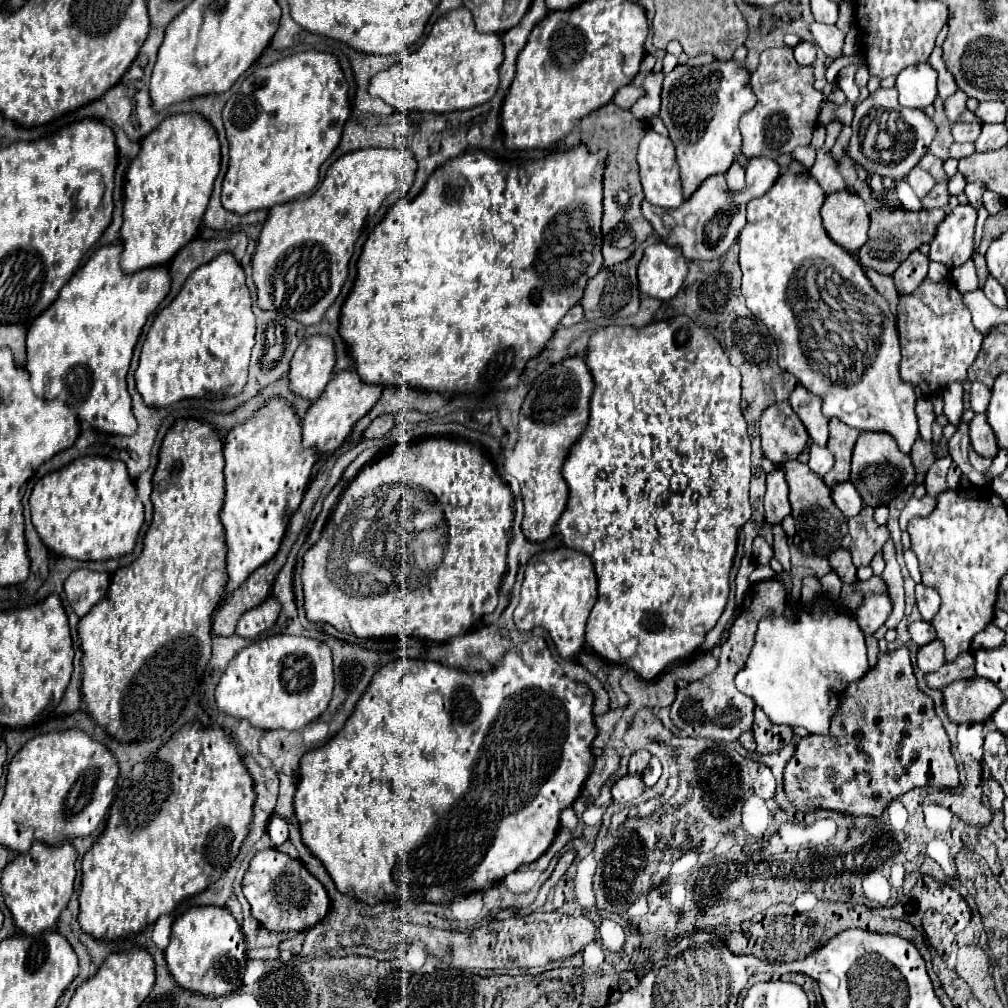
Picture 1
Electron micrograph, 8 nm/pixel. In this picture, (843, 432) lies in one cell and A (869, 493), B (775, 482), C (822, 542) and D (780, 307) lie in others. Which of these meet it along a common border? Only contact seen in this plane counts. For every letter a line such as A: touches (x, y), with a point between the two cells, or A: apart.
A: touches (851, 455)
B: apart
C: touches (825, 482)
D: touches (845, 423)

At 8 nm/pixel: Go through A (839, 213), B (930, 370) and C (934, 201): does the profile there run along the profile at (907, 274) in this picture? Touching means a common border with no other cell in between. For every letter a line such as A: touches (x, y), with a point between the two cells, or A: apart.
A: apart
B: touches (915, 288)
C: apart

